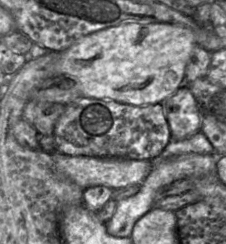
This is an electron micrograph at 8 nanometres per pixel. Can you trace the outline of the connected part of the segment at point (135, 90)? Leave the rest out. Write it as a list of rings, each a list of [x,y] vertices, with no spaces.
[[[125,22],[83,36],[69,48],[60,51],[57,62],[53,64],[53,77],[71,76],[82,97],[112,99],[134,106],[161,103],[185,84],[185,67],[196,45],[193,31],[182,25]]]

